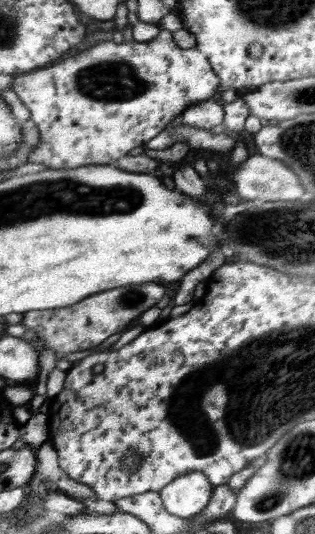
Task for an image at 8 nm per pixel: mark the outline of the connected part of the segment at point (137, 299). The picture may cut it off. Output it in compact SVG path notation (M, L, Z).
M131 283L127 287L117 287L111 291L103 291L99 295L91 295L77 304L67 307L33 310L23 313L23 326L31 328L43 340L47 348L55 352L60 361L68 353L93 349L103 343L105 339L123 332L121 329L139 317L143 311L153 307L159 299L163 299L165 287L157 283Z

